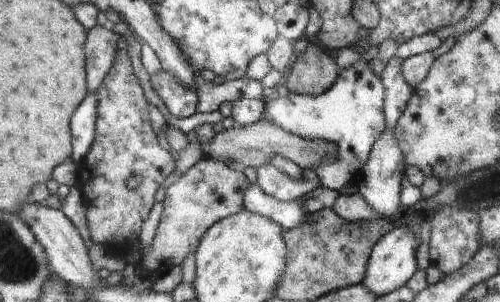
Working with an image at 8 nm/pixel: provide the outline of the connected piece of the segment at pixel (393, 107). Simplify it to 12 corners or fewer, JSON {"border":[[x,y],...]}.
{"border":[[392,57],[380,75],[385,129],[397,126],[415,91]]}

